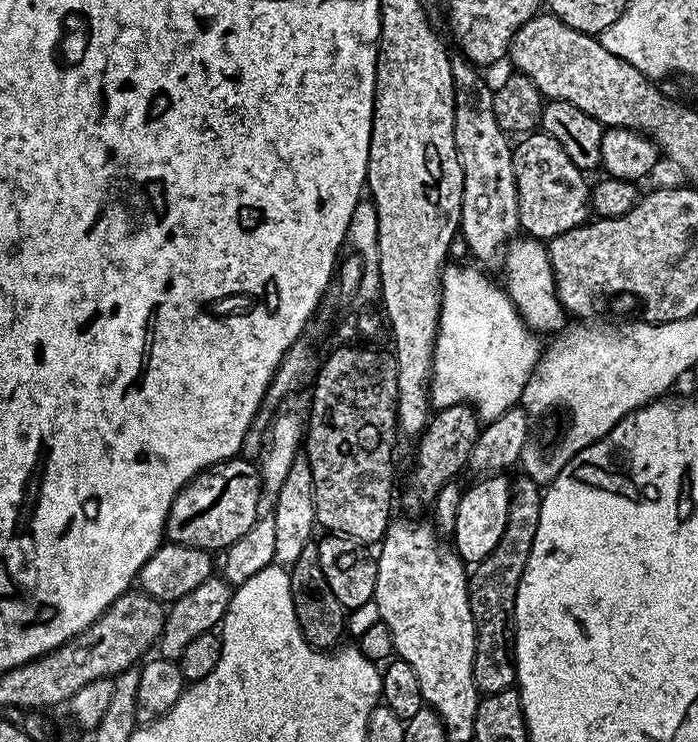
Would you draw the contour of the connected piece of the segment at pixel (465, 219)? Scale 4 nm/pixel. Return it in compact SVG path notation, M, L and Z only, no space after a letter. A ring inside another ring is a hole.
M453 59L452 77L456 87L454 142L464 175L459 235L474 259L492 260L501 255L502 249L520 228L518 194L514 182L513 145L508 144L509 137L494 118L493 89L488 88L487 82L480 80L476 72L479 72L477 65L469 60Z

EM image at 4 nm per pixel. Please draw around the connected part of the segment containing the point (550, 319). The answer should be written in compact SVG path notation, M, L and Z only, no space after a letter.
M516 238L503 249L502 261L504 260L504 281L502 287L512 300L512 305L520 311L524 323L537 334L556 334L565 327L566 313L563 304L556 297L556 275L552 272L552 259L548 257L547 247L541 241L531 238Z

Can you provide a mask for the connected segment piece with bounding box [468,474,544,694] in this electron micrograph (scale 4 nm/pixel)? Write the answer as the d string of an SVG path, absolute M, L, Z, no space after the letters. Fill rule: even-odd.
M517 476L517 480L511 481L512 497L506 530L502 530L502 538L498 538L498 546L494 546L492 553L471 569L468 582L468 601L476 627L476 661L472 673L477 689L484 694L506 692L516 684L516 595L530 558L530 550L534 546L534 534L538 534L538 518L544 501L541 485L534 483L529 476Z

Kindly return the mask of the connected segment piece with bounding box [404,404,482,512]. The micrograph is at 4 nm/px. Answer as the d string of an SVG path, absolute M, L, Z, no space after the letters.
M469 404L439 409L429 419L416 442L416 461L412 464L408 485L404 488L404 504L410 511L420 512L427 504L428 507L435 505L436 495L444 489L445 484L455 481L456 475L467 469L468 459L481 429L482 421Z

